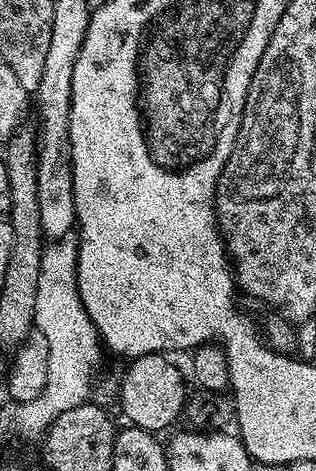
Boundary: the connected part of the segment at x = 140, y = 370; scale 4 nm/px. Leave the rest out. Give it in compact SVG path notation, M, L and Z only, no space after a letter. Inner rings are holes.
M163 353L139 355L126 364L127 372L119 387L119 407L129 417L132 427L159 433L162 427L169 426L178 415L180 418L184 414L183 375L167 359L170 358Z

